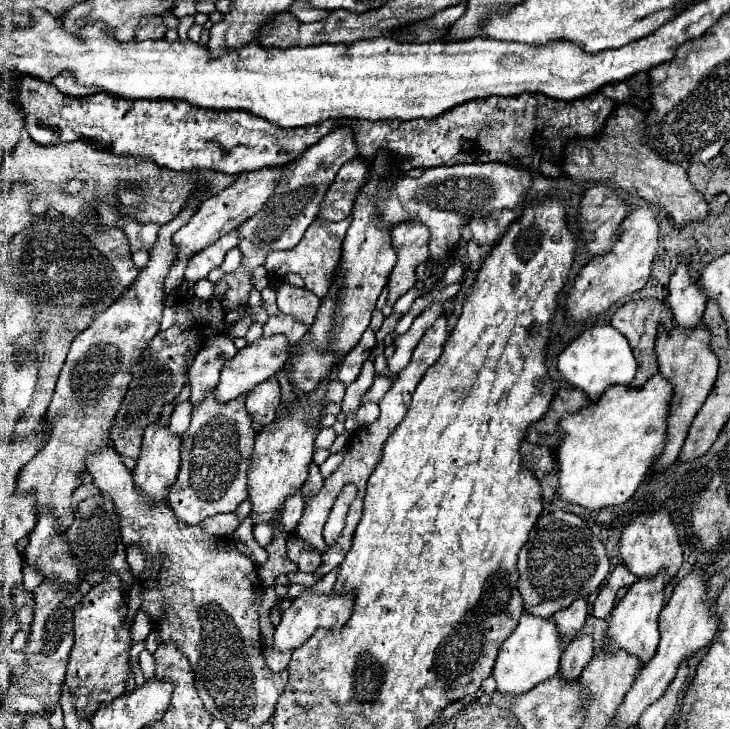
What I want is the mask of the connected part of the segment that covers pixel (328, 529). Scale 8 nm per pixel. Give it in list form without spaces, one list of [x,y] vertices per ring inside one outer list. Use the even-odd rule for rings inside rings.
[[[345,484],[343,490],[339,492],[339,496],[337,496],[337,500],[333,504],[333,510],[329,514],[329,520],[327,520],[325,528],[323,528],[323,538],[325,538],[327,546],[333,546],[337,542],[337,538],[339,538],[343,526],[345,526],[347,510],[349,510],[355,494],[357,494],[355,484]]]

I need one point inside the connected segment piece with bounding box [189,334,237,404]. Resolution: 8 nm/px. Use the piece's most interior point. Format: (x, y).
(204, 374)

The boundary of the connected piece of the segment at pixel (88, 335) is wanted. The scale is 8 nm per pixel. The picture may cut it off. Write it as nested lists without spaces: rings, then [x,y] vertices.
[[[193,192],[189,204],[171,222],[159,228],[155,246],[149,250],[149,262],[141,268],[135,282],[117,298],[109,308],[93,318],[93,324],[79,332],[71,344],[65,366],[57,380],[53,400],[45,414],[45,426],[49,430],[49,440],[45,448],[35,454],[35,458],[23,466],[19,472],[19,492],[35,492],[37,508],[49,506],[59,518],[59,528],[65,532],[73,522],[71,494],[81,484],[77,476],[85,470],[87,452],[95,452],[103,440],[109,438],[111,420],[119,410],[119,404],[127,392],[133,378],[131,368],[139,360],[141,352],[147,348],[151,338],[159,332],[163,300],[165,300],[165,276],[169,274],[175,258],[177,246],[173,234],[189,222],[197,212],[199,192]]]

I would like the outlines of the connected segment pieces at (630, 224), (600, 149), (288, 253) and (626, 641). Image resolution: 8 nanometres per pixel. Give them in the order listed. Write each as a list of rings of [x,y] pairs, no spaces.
[[[651,206],[633,208],[633,212],[621,224],[621,236],[615,242],[615,246],[607,254],[595,256],[589,264],[585,264],[577,280],[573,282],[573,288],[569,290],[569,298],[565,304],[569,320],[579,322],[587,316],[603,314],[609,310],[613,302],[641,290],[651,276],[651,264],[657,258],[657,250],[659,250],[657,212],[651,210]]]
[[[621,104],[621,108],[615,108],[611,116],[613,118],[607,120],[607,132],[603,132],[599,140],[573,140],[567,144],[563,172],[575,182],[602,182],[612,188],[621,188],[633,196],[645,198],[651,204],[663,208],[679,226],[693,220],[703,220],[709,212],[707,202],[687,180],[685,168],[681,164],[669,162],[643,142],[647,116],[631,104]]]
[[[317,216],[315,222],[307,228],[301,242],[291,250],[273,250],[265,258],[265,268],[269,274],[283,278],[285,274],[293,272],[305,280],[305,288],[323,298],[331,286],[331,272],[335,272],[339,258],[341,258],[341,244],[351,223],[351,216],[339,222],[327,222],[325,218]]]
[[[659,570],[655,576],[651,578],[639,578],[623,596],[623,600],[615,606],[613,616],[609,620],[609,630],[607,630],[607,638],[613,640],[611,648],[623,648],[629,654],[641,658],[641,662],[651,660],[651,656],[655,654],[655,648],[659,644],[659,628],[657,628],[657,618],[661,608],[665,606],[665,572]]]

